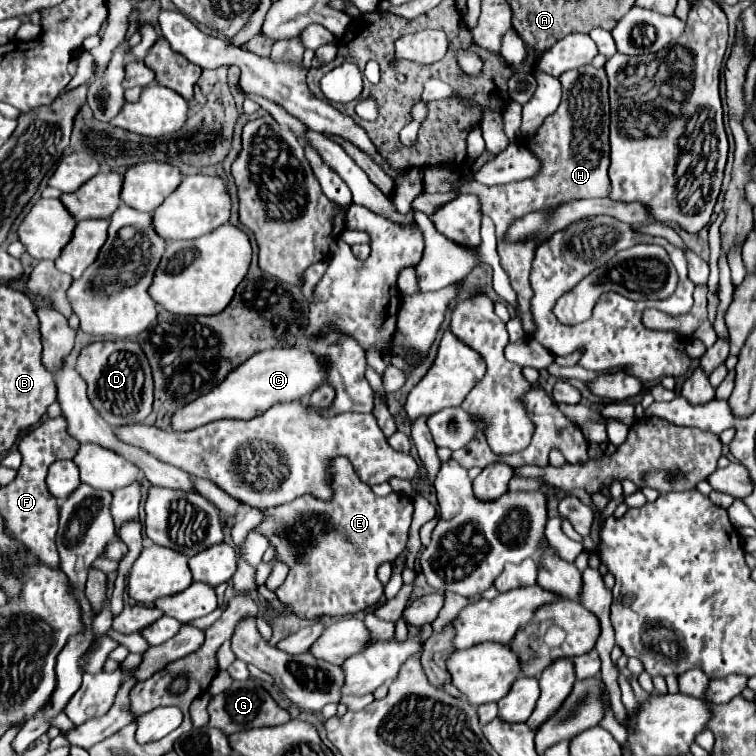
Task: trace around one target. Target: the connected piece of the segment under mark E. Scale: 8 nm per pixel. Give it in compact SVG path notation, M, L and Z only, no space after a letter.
M337 457L333 461L333 501L319 501L311 495L297 497L291 503L279 505L275 509L265 509L267 519L257 527L267 535L269 543L277 549L279 561L291 567L287 581L275 591L277 597L287 603L299 617L319 617L319 615L347 615L373 607L383 597L383 585L377 579L377 567L385 561L395 561L407 543L407 531L413 517L413 503L405 495L389 493L387 497L377 497L369 485L365 485L349 459Z

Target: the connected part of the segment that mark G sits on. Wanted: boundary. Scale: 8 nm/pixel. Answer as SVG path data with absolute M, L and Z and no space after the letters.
M249 677L247 681L233 681L231 687L219 695L215 695L209 703L209 725L221 729L225 735L237 733L237 731L247 731L253 727L267 727L267 725L283 725L291 719L291 715L281 709L275 699L263 689L263 685Z

